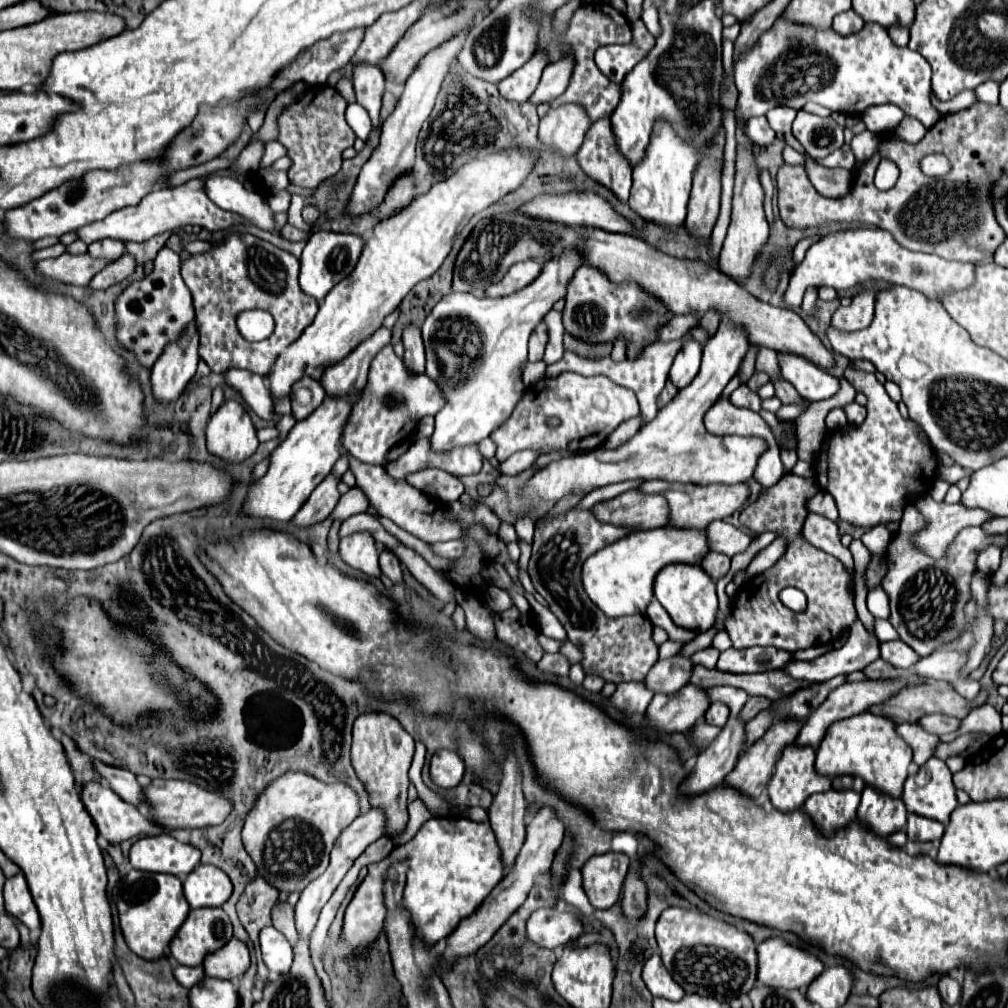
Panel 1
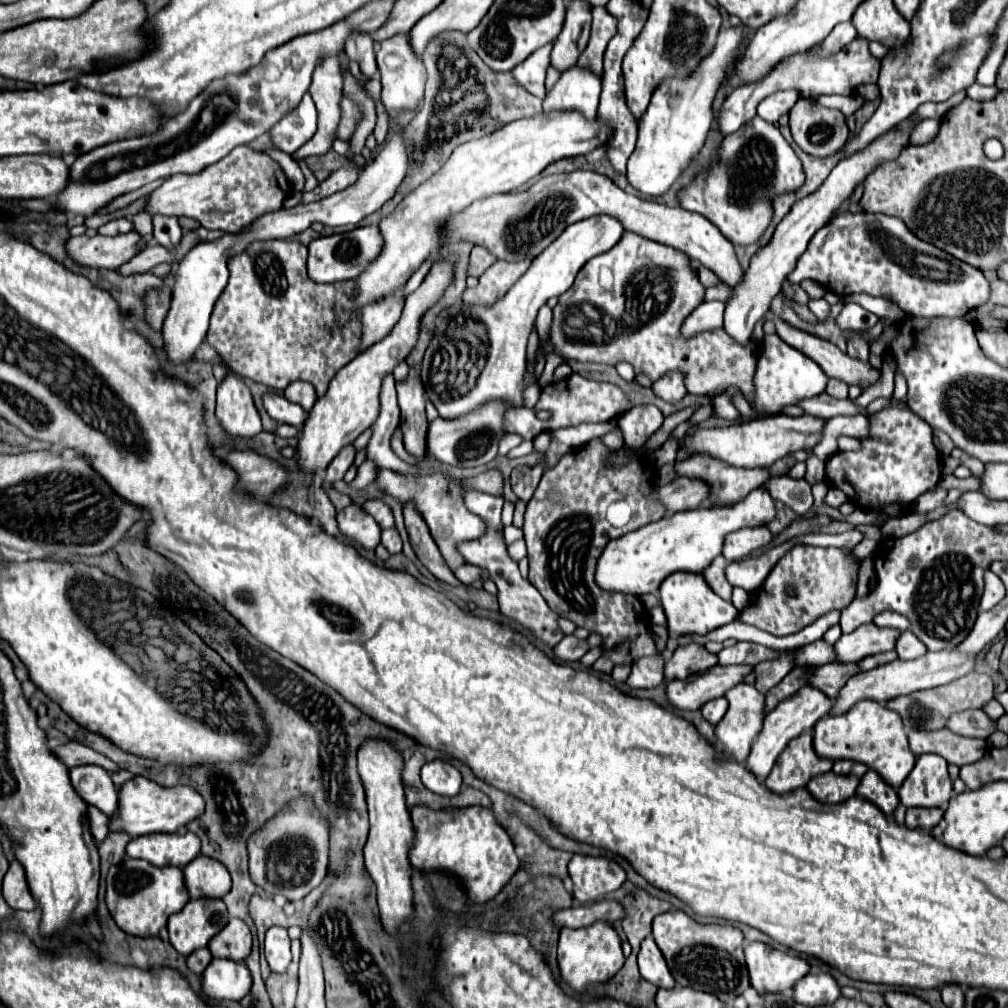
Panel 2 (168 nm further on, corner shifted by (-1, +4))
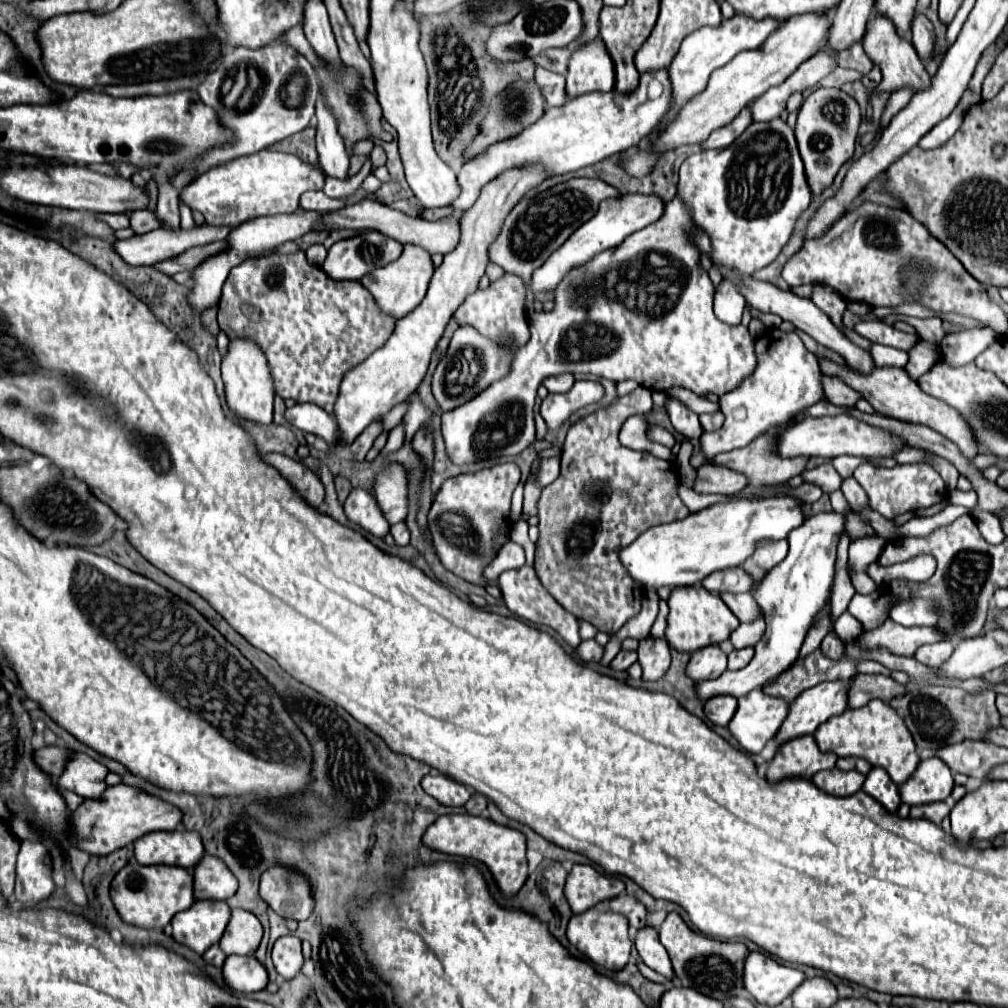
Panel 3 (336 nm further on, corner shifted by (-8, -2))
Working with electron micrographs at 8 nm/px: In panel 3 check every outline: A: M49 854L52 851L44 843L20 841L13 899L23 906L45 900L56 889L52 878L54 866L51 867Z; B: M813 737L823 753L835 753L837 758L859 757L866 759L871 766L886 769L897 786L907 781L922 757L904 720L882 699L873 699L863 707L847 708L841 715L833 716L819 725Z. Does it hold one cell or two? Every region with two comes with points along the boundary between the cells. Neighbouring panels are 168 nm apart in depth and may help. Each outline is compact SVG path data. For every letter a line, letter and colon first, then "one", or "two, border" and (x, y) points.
A: one
B: one

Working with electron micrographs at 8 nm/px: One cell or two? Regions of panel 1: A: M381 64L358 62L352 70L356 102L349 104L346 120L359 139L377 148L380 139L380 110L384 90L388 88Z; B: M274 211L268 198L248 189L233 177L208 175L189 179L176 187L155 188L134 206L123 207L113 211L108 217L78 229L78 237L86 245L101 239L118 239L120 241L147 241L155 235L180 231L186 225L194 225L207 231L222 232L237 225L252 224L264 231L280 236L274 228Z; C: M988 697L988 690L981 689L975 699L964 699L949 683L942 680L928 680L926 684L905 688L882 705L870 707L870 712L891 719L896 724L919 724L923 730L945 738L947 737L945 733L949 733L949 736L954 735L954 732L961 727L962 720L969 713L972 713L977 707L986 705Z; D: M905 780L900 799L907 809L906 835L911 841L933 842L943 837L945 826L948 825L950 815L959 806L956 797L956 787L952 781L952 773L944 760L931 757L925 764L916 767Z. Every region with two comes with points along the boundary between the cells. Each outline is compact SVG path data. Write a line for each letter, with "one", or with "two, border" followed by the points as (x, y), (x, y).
A: two, border (355, 102), (370, 116), (371, 131), (367, 142)
B: two, border (205, 177), (204, 190), (206, 195), (219, 207), (238, 213), (250, 222)
C: two, border (962, 719), (949, 714), (931, 713), (925, 715), (918, 723)
D: two, border (908, 813), (914, 812), (928, 818), (934, 818), (944, 826)

